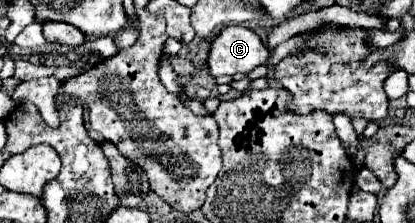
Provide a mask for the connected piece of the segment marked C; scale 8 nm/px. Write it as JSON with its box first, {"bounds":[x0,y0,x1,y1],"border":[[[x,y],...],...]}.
{"bounds":[209,25,269,77],"border":[[[231,25],[215,37],[209,53],[209,69],[213,77],[249,73],[257,65],[267,63],[267,59],[269,49],[255,31]]]}

